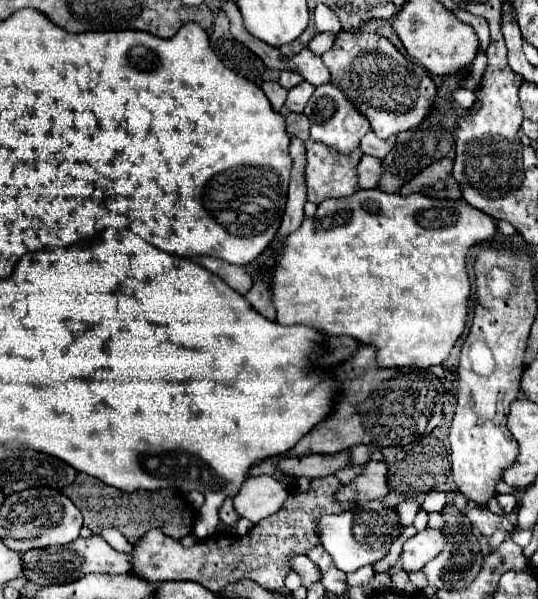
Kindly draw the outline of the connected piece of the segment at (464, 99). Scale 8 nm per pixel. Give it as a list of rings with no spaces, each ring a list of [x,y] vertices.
[[[456,89],[456,95],[454,95],[454,101],[458,101],[458,105],[462,109],[470,109],[474,105],[474,91],[468,91],[468,89]]]

